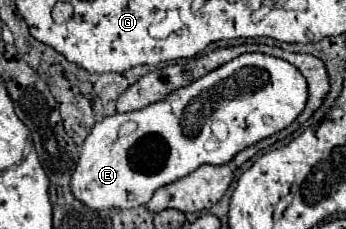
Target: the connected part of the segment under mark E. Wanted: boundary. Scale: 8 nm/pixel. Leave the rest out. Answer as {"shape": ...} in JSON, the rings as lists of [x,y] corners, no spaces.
{"shape":[[[244,53],[198,81],[172,91],[158,103],[130,113],[116,113],[96,123],[82,145],[82,153],[70,181],[72,193],[90,209],[98,211],[146,205],[162,185],[190,175],[204,163],[224,165],[232,161],[238,151],[288,127],[302,113],[306,97],[306,79],[294,65],[264,53]]]}

